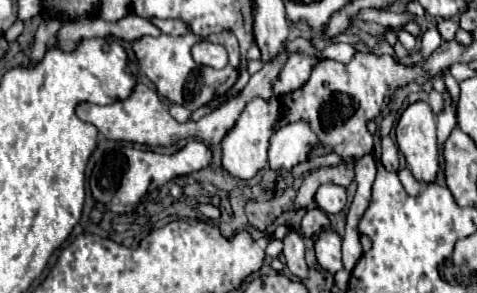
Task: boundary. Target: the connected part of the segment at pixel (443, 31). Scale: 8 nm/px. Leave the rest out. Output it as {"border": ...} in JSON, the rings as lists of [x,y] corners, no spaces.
{"border":[[[439,20],[437,30],[439,30],[439,34],[443,36],[443,40],[451,42],[451,40],[455,38],[455,32],[459,30],[459,24],[457,24],[457,20],[443,20],[443,22]]]}

